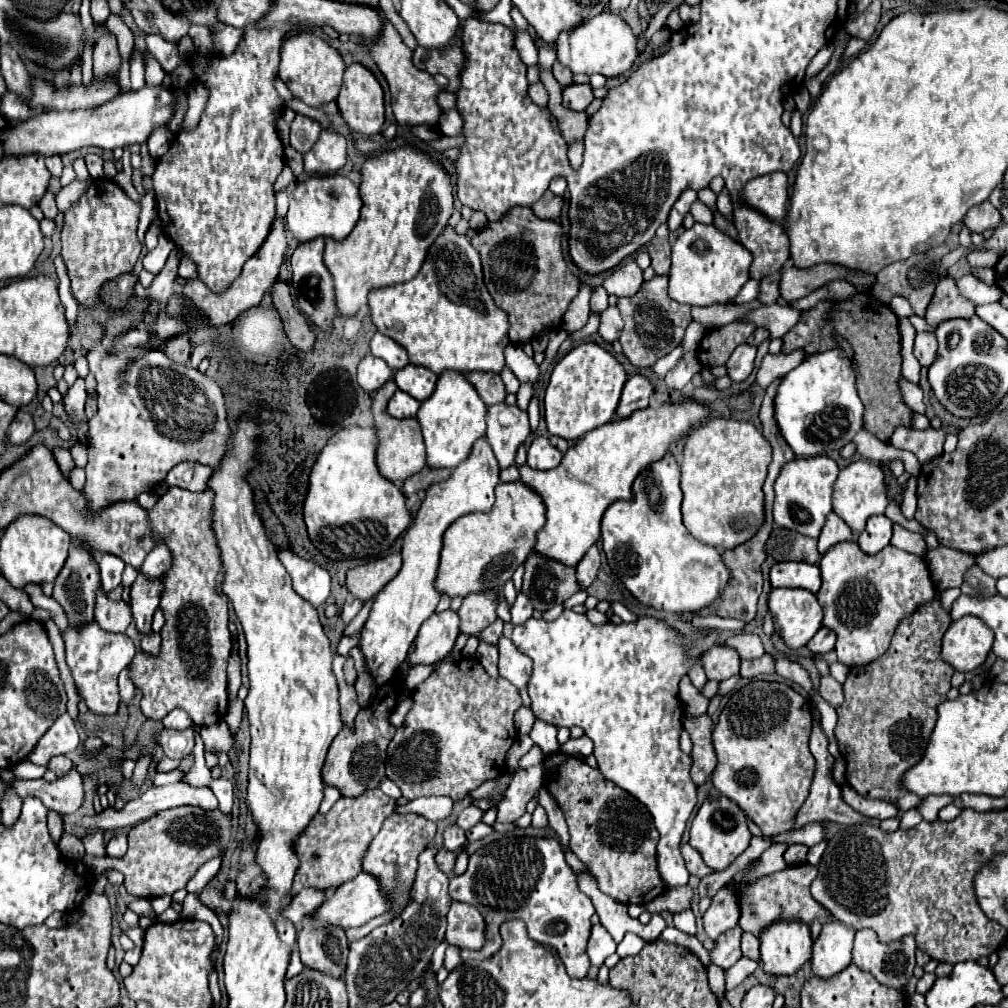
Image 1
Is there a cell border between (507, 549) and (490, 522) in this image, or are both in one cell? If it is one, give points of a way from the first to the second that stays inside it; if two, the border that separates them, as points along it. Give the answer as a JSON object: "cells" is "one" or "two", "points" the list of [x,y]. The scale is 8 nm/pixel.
{"cells":"one","points":[[496,536]]}

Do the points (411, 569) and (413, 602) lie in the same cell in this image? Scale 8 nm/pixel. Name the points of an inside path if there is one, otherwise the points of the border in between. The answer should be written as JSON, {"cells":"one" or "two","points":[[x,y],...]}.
{"cells":"one","points":[[417,593]]}

